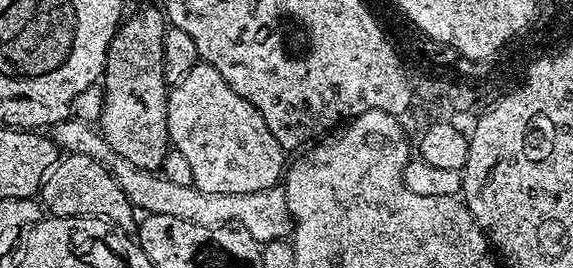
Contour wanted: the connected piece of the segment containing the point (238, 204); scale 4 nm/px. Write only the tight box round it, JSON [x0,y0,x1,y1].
[49,118,293,245]

